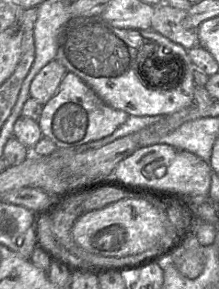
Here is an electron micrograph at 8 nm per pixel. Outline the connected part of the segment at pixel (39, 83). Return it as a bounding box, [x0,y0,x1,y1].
[30,59,67,105]

